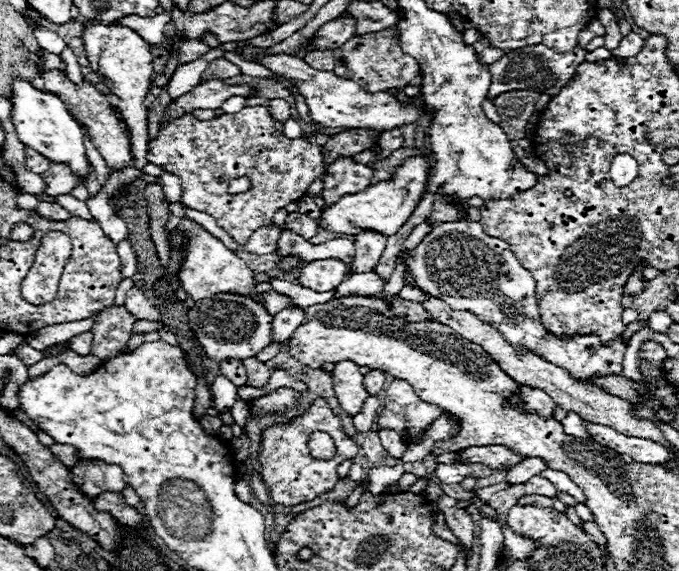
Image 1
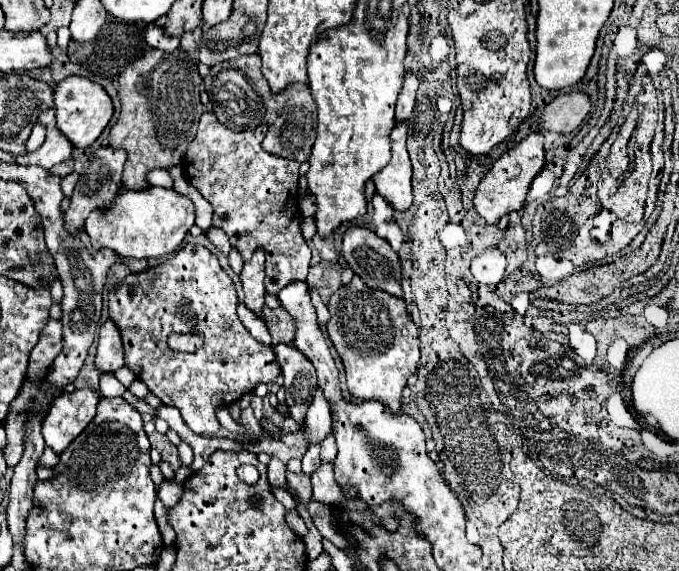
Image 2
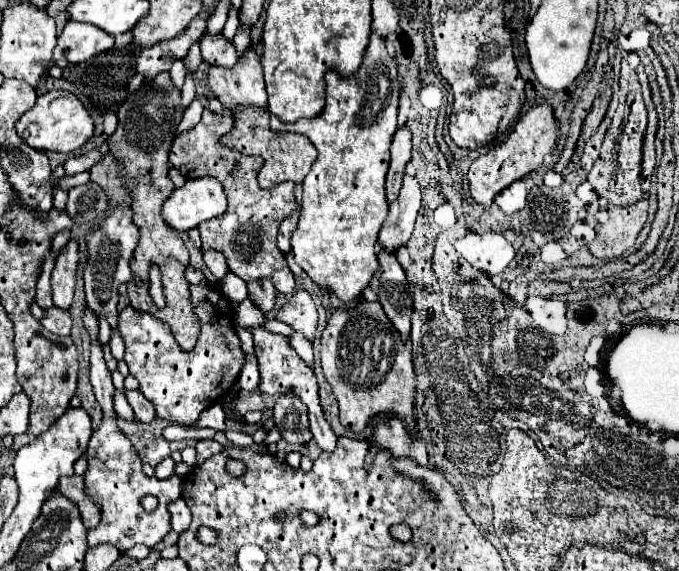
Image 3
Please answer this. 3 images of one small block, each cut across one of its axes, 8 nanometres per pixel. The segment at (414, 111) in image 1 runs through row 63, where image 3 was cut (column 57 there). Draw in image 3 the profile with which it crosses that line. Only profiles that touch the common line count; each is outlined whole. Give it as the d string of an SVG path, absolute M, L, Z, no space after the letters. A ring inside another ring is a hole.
M72 238L60 250L60 254L56 258L56 266L52 270L52 298L58 308L68 310L72 304L78 262L80 262L80 250L78 250L78 242Z

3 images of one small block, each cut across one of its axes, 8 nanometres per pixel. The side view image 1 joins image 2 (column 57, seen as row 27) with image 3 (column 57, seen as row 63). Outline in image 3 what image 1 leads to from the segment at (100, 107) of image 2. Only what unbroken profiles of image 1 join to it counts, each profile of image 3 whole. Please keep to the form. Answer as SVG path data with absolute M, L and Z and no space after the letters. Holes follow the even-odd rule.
M50 90L50 92L38 94L36 104L18 120L16 130L18 130L18 136L36 150L72 154L80 150L94 136L94 120L88 114L86 106L72 92Z

